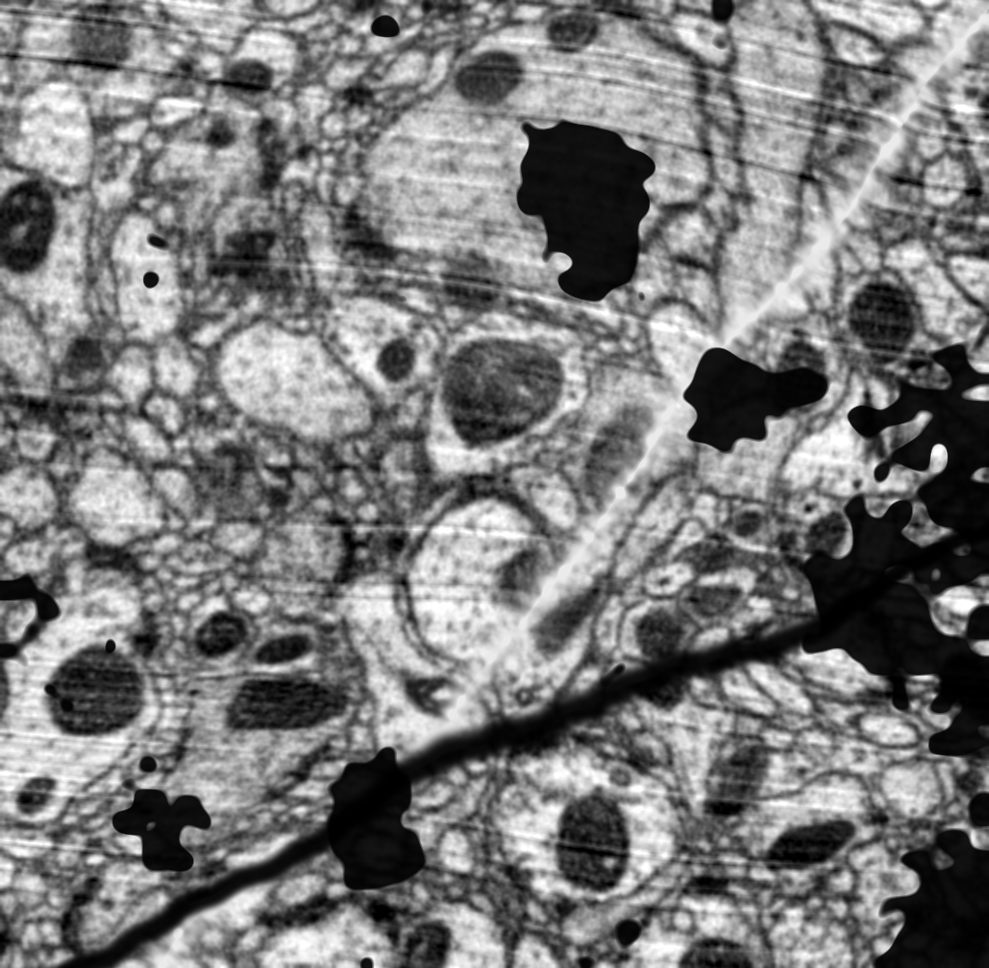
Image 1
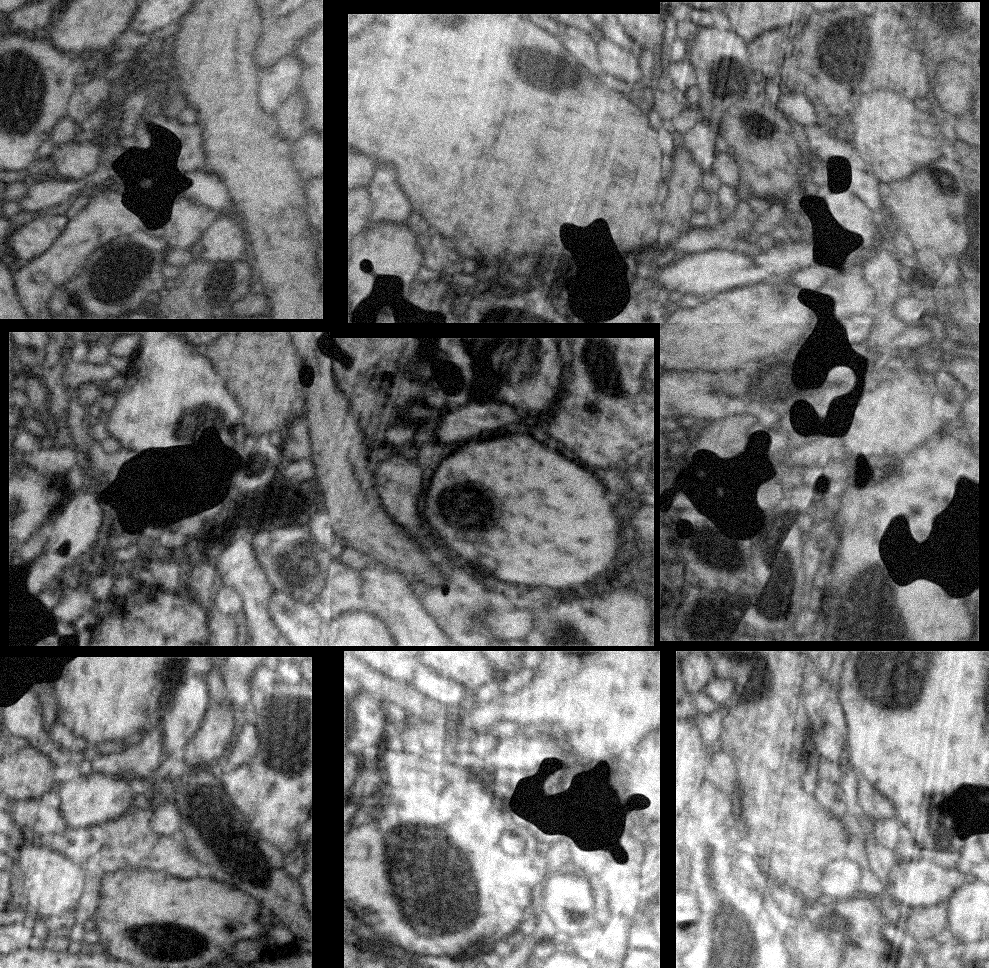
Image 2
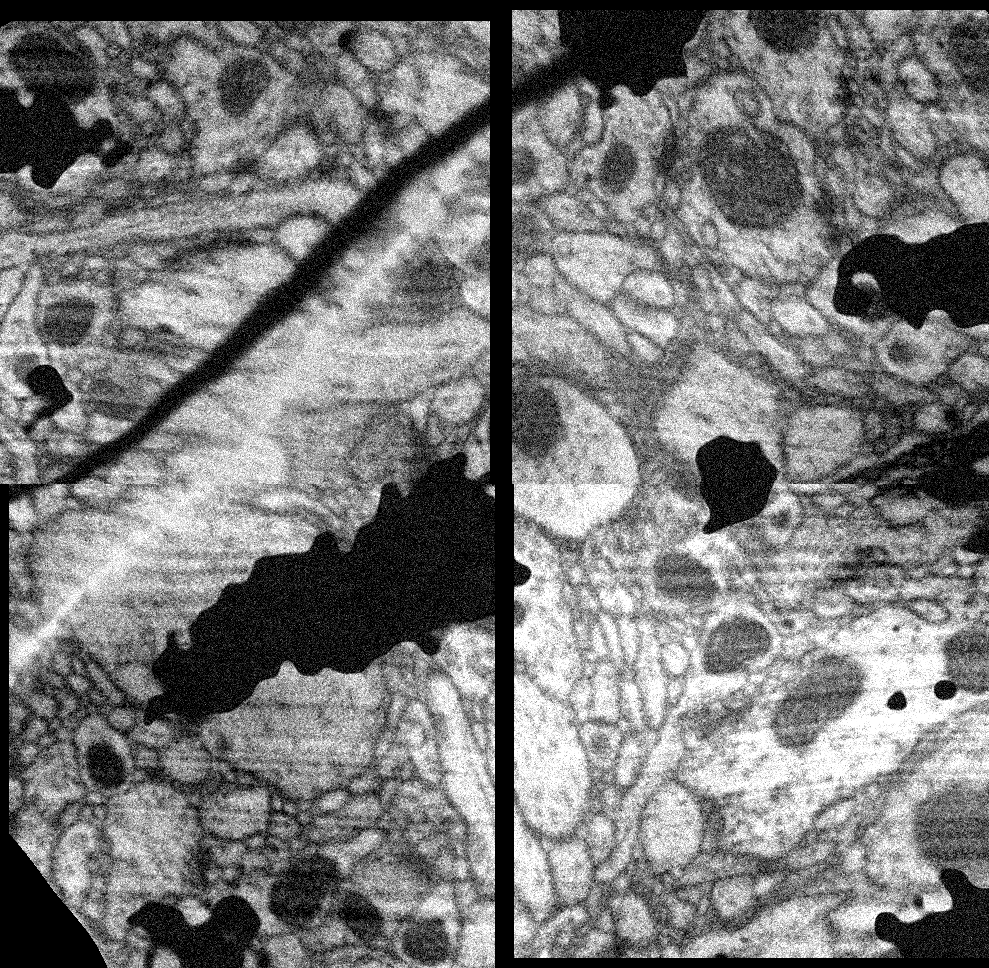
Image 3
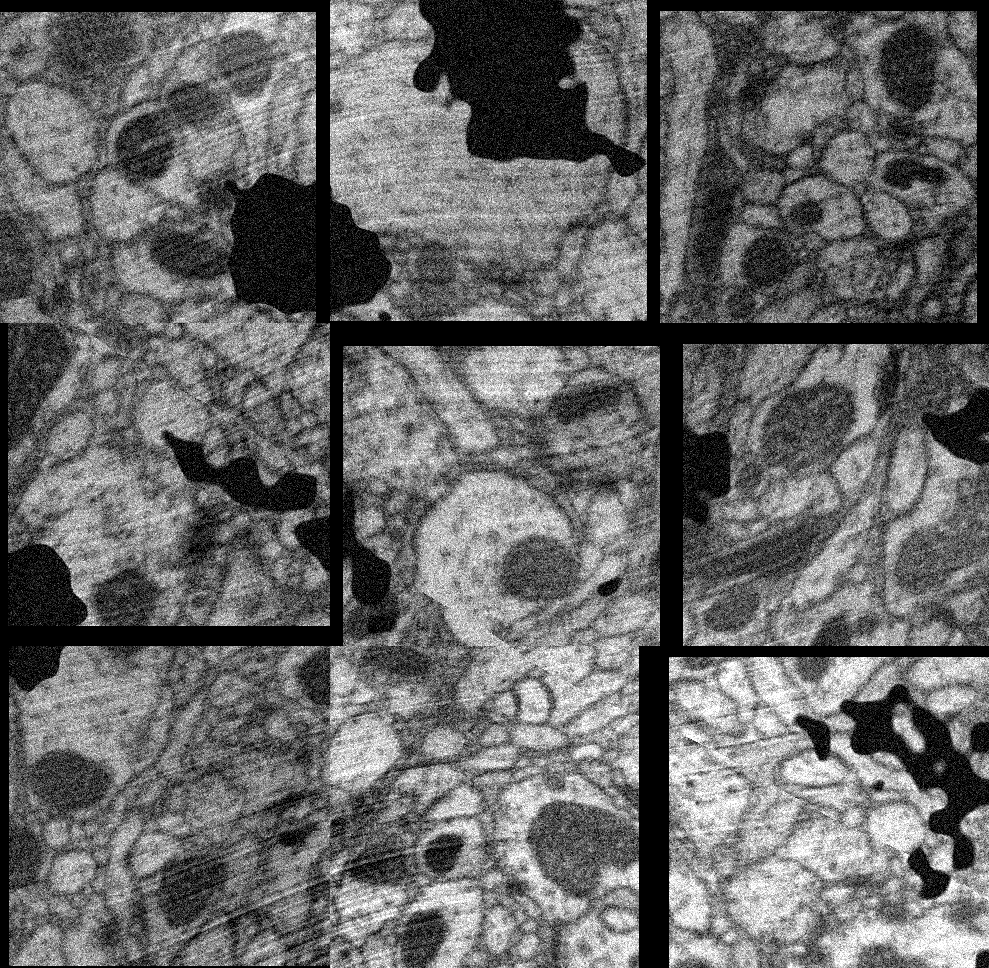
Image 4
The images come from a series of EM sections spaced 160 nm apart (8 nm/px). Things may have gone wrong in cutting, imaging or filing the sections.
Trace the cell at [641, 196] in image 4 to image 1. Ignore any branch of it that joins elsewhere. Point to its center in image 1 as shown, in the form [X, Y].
[697, 287]

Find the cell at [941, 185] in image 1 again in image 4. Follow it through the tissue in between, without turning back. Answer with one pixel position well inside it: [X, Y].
[848, 159]

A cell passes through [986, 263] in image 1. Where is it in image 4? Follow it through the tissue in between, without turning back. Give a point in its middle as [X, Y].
[890, 224]

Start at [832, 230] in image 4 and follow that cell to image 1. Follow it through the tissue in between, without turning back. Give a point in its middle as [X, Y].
[946, 314]

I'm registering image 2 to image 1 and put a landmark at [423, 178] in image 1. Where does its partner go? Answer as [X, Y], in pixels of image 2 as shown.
[604, 171]

